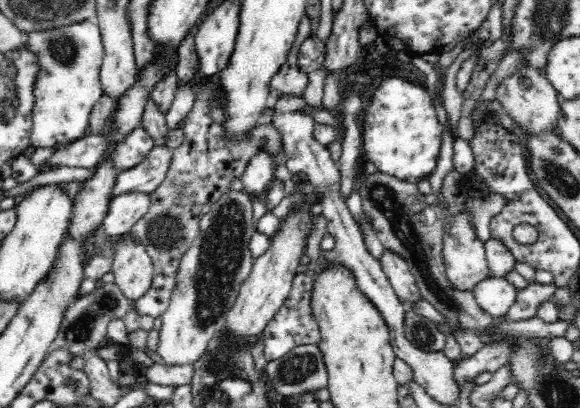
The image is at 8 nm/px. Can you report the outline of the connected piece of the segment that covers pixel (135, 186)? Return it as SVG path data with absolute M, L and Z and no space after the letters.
M165 144L156 145L137 166L121 171L117 178L113 198L119 194L127 194L127 192L143 192L145 194L155 192L166 177L171 157L173 154Z

